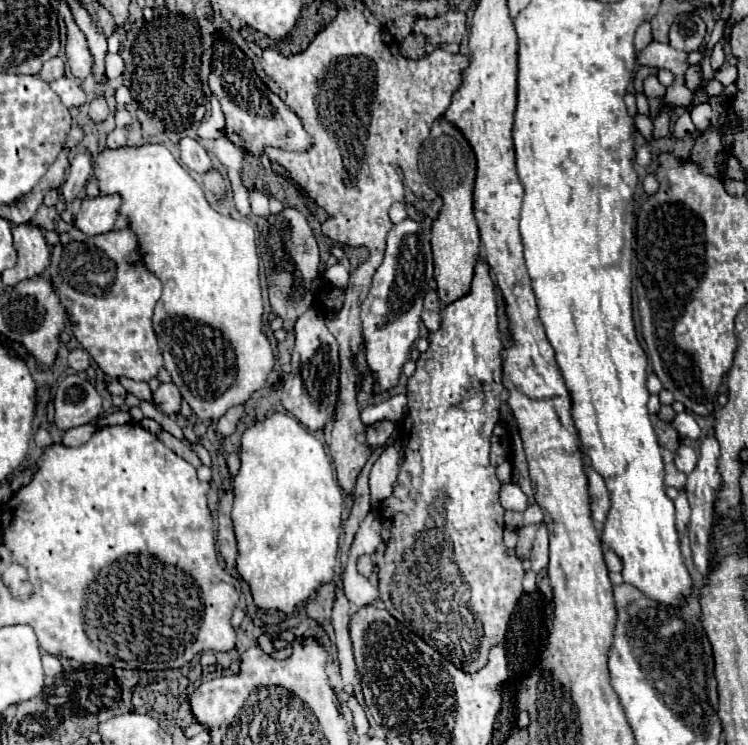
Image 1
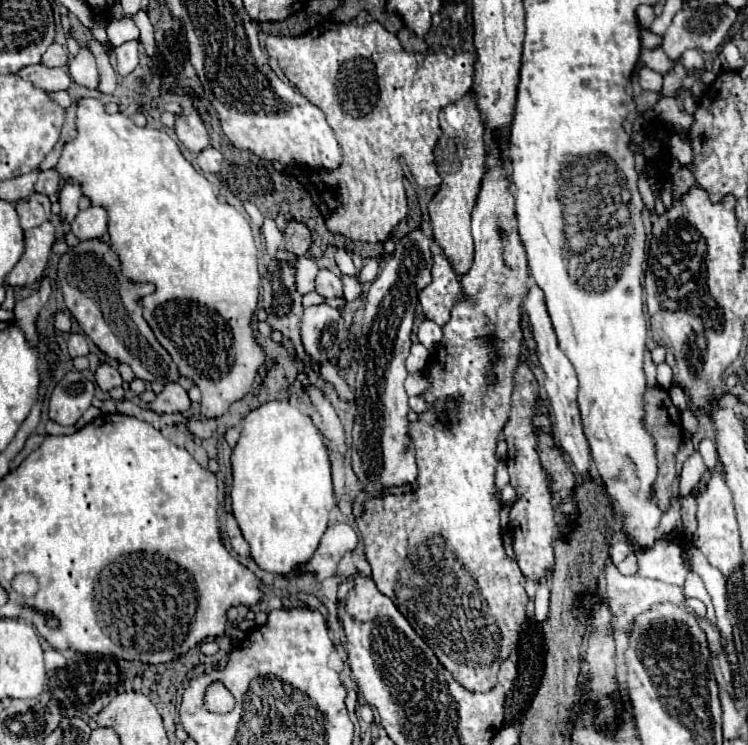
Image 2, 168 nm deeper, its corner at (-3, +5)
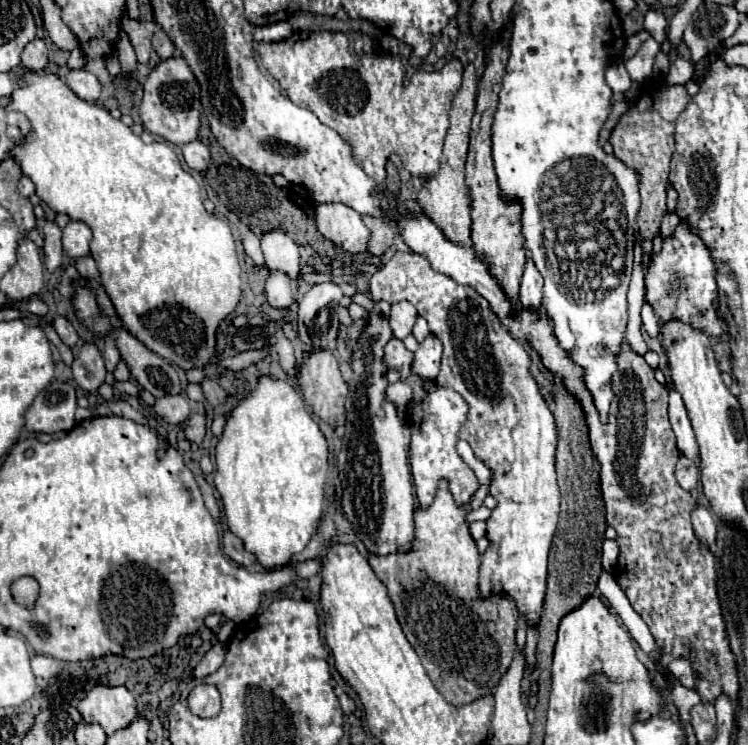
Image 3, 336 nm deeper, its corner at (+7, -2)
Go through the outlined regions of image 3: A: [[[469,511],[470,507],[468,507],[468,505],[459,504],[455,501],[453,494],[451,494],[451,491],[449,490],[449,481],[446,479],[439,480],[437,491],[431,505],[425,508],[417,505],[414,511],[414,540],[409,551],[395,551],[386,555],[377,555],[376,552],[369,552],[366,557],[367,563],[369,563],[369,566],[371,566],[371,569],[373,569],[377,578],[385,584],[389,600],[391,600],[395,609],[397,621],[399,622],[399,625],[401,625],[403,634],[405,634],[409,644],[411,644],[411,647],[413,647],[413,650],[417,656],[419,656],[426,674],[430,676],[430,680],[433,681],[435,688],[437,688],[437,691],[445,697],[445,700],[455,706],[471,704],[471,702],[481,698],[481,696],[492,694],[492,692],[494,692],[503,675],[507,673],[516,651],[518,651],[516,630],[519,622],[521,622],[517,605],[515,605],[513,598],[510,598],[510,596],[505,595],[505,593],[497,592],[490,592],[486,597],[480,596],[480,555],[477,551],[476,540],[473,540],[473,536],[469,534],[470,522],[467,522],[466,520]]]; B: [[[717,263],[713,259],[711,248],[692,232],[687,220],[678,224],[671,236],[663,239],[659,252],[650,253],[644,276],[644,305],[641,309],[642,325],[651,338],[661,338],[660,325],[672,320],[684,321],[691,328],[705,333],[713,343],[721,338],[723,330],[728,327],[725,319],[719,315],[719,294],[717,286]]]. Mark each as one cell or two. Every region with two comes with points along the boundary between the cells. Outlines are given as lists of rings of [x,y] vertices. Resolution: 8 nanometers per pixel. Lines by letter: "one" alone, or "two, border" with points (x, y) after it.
A: one
B: two, border (644, 303), (650, 307), (659, 325)

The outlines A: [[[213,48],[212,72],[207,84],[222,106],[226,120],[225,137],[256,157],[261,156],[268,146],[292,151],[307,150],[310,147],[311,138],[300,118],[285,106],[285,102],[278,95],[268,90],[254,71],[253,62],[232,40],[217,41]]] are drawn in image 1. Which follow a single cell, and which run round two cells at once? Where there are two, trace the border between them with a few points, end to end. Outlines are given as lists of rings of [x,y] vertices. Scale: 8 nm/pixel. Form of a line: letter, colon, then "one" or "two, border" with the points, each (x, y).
A: one

